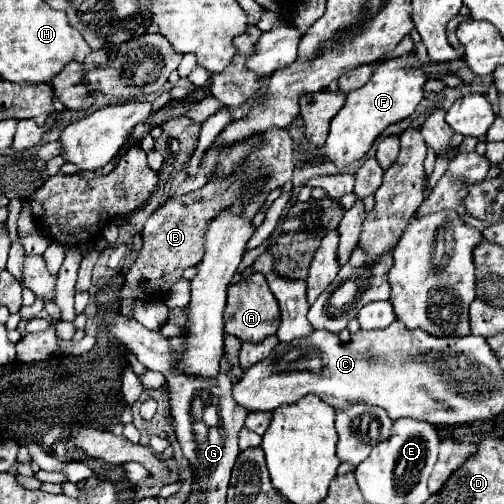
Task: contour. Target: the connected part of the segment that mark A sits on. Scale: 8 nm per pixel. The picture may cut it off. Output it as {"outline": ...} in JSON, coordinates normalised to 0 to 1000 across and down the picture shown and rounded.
{"outline":[[[496,544],[488,556],[460,563],[452,571],[452,599],[444,615],[444,659],[460,663],[476,675],[496,675],[496,679],[516,679],[528,667],[548,663],[556,647],[556,611],[536,579],[524,544]]]}

